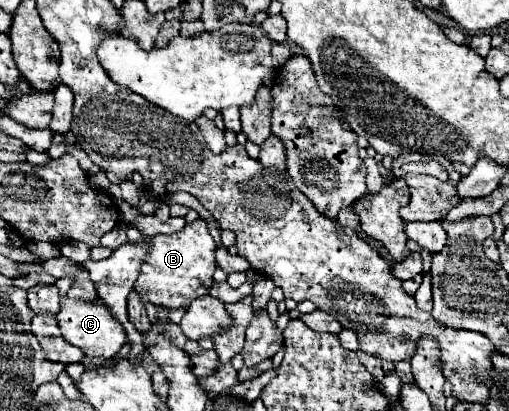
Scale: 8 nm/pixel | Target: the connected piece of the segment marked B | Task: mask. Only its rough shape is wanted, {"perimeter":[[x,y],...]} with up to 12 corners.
{"perimeter":[[197,219],[149,241],[135,291],[155,307],[209,293],[215,241]]}

